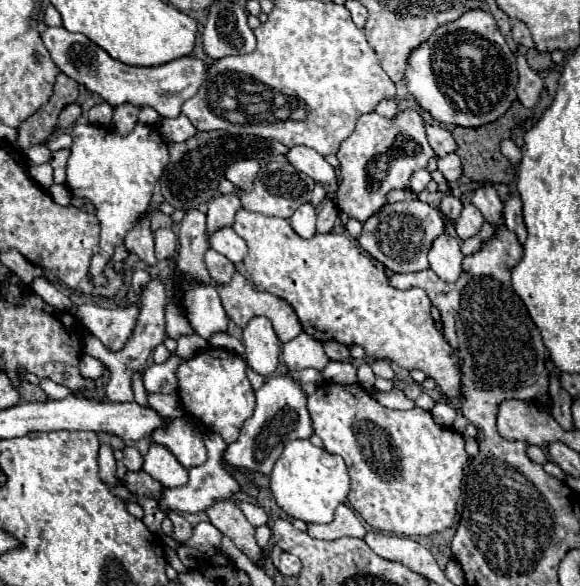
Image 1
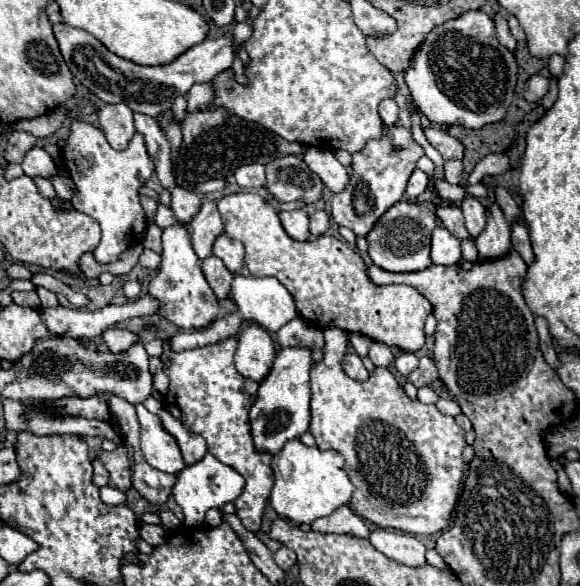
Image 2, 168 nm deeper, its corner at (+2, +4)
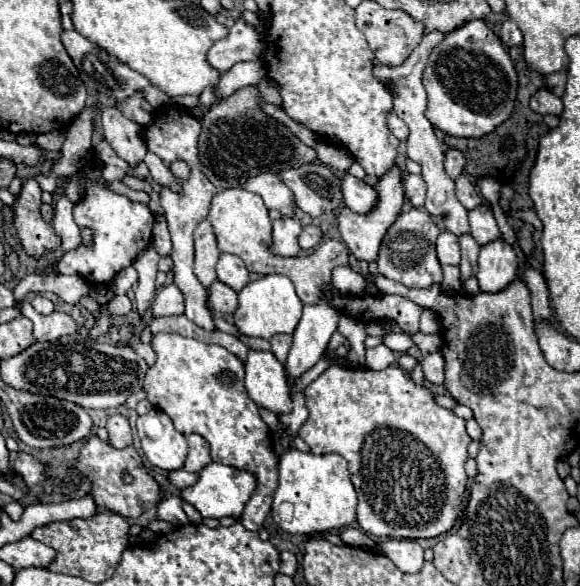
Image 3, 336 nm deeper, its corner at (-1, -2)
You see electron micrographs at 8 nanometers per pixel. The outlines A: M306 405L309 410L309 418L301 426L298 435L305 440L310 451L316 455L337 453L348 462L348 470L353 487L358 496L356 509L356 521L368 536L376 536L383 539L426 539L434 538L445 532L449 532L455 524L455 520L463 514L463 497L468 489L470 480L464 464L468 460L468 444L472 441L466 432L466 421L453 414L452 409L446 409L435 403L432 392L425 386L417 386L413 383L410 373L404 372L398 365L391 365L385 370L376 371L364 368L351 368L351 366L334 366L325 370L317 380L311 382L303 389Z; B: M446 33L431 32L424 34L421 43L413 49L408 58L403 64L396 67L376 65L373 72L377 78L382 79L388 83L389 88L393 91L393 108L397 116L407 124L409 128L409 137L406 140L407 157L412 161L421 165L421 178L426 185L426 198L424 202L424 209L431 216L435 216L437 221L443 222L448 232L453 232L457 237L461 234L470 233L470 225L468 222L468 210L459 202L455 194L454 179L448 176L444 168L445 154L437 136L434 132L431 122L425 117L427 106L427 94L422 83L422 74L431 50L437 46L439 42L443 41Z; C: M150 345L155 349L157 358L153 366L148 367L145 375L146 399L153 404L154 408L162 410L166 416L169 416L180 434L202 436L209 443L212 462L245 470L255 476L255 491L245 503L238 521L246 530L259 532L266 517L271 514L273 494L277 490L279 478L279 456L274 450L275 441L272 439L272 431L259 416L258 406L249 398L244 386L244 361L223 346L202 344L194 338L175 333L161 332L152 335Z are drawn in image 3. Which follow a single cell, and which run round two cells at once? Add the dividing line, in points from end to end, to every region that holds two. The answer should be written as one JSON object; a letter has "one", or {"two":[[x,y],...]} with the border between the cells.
{"A":"one","B":"one","C":"one"}

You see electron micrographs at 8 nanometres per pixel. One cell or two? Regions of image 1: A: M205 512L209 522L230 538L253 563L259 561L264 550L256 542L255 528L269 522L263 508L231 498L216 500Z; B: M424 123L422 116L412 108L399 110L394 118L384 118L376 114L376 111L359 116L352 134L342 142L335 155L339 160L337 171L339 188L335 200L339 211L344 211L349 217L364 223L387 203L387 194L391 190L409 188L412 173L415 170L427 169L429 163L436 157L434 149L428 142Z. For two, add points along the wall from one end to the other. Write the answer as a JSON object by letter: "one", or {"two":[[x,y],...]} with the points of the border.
{"A":{"two":[[231,498],[242,513],[254,528]]},"B":"one"}

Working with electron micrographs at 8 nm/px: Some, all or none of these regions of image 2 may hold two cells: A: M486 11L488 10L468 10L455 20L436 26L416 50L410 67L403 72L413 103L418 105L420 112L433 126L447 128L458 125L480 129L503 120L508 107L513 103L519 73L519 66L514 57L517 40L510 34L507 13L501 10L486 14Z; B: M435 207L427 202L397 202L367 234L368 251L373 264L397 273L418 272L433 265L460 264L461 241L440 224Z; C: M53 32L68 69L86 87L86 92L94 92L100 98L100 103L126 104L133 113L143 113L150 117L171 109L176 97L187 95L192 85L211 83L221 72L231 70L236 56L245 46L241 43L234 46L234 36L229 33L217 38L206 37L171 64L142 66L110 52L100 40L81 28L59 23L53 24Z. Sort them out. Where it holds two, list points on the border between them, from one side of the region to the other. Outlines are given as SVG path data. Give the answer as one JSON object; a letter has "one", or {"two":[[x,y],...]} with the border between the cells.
{"A":{"two":[[492,14],[495,36],[513,53]]},"B":{"two":[[439,224],[433,228],[430,236],[430,259],[433,264]]},"C":"one"}

